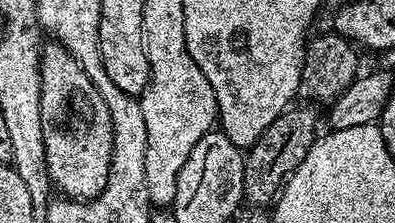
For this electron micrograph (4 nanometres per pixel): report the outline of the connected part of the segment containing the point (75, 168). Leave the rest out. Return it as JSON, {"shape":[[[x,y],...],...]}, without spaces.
{"shape":[[[43,44],[40,49],[42,63],[42,94],[40,119],[44,131],[44,155],[51,186],[66,199],[90,201],[98,197],[108,183],[114,132],[112,115],[104,95],[96,91],[88,71],[63,45]]]}

